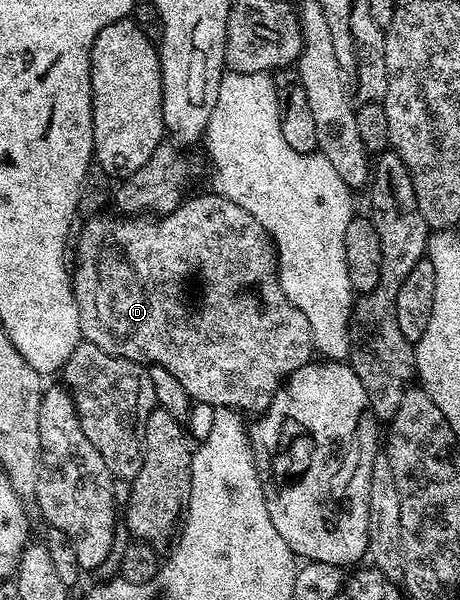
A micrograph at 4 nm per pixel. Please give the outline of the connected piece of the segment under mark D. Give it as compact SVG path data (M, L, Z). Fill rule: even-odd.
M211 194L196 195L193 199L185 198L173 212L158 221L161 223L123 223L112 215L92 219L80 231L80 246L75 248L74 257L102 257L102 251L104 251L104 349L106 353L145 365L165 366L170 373L178 377L178 381L185 387L190 399L196 403L208 403L213 409L239 409L244 413L247 411L263 413L267 411L273 395L280 390L284 380L300 367L313 362L314 340L310 321L306 321L306 313L302 313L302 309L293 305L286 297L284 290L280 288L276 245L268 230L253 215L246 213L242 205L230 201L225 195ZM195 271L200 271L201 277L204 278L204 287L208 292L204 295L204 308L197 313L196 320L192 320L188 316L188 303L184 300L184 282Z

